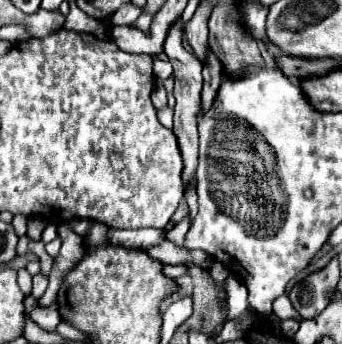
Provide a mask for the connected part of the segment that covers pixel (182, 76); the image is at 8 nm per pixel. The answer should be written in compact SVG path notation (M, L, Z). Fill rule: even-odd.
M179 20L171 30L165 40L165 54L169 56L169 62L173 64L173 78L175 78L175 116L173 116L173 132L175 138L179 138L179 152L183 154L183 186L185 190L195 184L195 172L197 172L197 156L199 156L199 132L197 132L197 114L201 108L201 70L203 64L193 58L191 52L187 52L181 44L181 34L183 34L183 22Z

